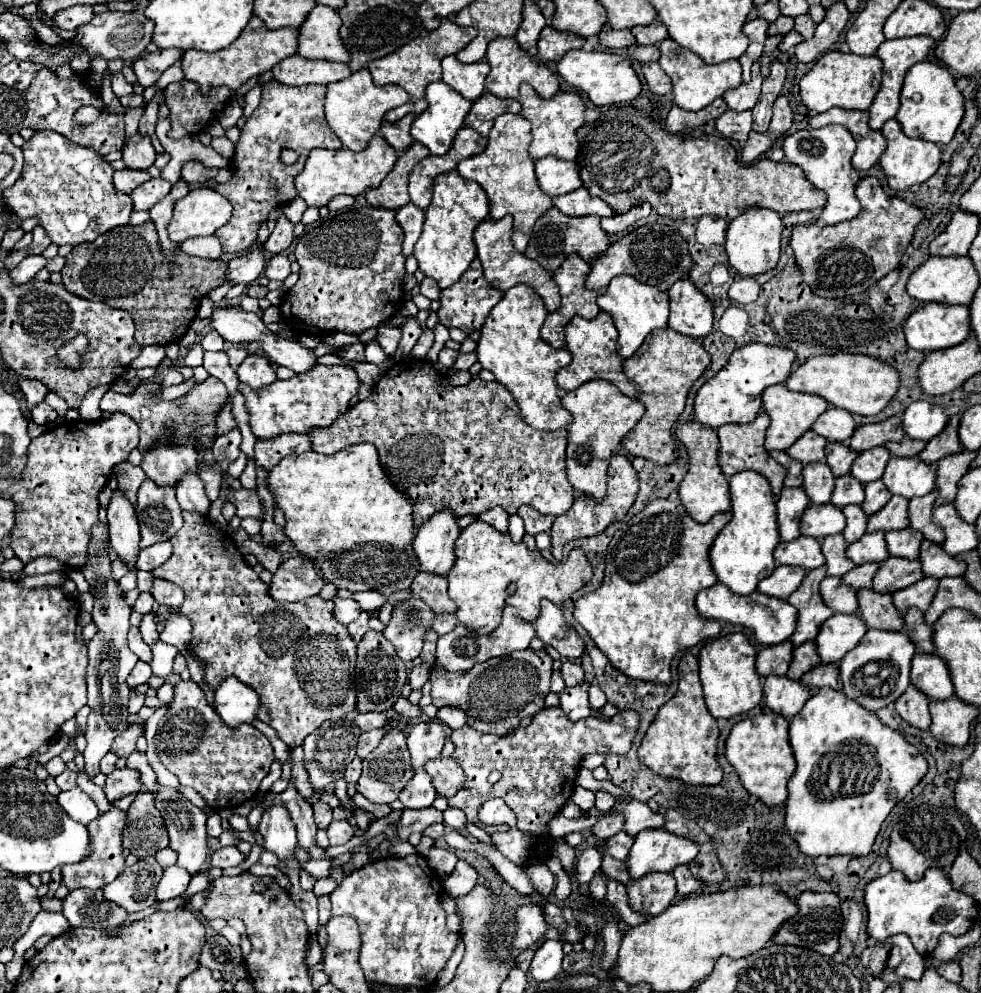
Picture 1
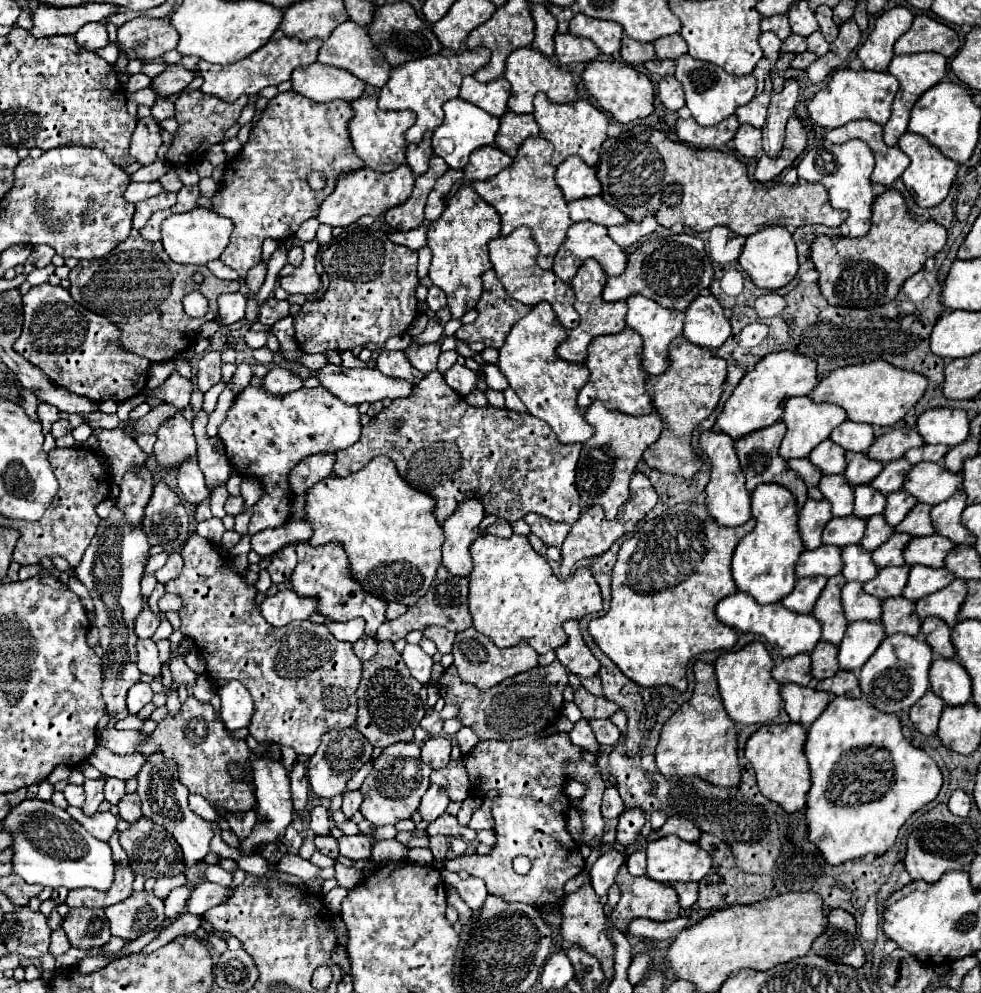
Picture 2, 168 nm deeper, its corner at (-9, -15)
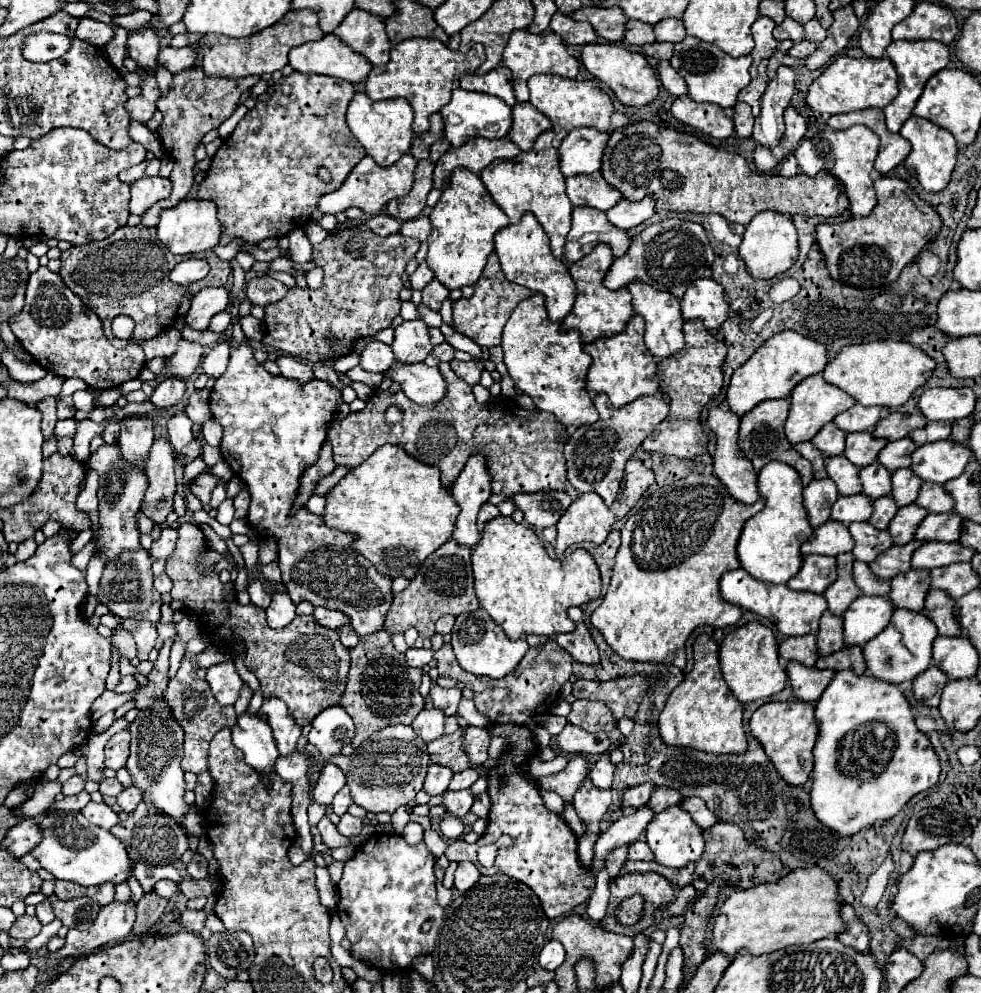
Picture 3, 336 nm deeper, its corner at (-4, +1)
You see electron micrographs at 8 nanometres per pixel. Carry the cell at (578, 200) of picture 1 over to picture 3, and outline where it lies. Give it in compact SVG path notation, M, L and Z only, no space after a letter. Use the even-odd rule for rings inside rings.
M600 172L592 176L570 176L566 178L566 194L574 206L592 206L602 212L610 210L622 200L622 194L608 186Z

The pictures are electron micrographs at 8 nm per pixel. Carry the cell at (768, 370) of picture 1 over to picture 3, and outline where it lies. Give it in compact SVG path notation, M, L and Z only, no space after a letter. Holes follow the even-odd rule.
M786 330L780 332L772 338L768 338L752 356L748 362L744 362L730 380L730 386L726 390L726 402L728 408L742 416L754 406L758 406L764 400L774 400L774 398L786 398L792 388L802 382L808 376L814 376L824 370L828 358L826 358L826 348L824 344L818 344L806 336L800 336L798 332Z

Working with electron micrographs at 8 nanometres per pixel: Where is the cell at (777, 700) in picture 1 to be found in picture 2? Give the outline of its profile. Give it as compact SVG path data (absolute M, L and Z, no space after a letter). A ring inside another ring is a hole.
M783 684L781 696L785 702L785 710L793 722L803 724L809 728L819 714L827 708L833 696L827 692L819 692L809 686L797 686L797 684Z

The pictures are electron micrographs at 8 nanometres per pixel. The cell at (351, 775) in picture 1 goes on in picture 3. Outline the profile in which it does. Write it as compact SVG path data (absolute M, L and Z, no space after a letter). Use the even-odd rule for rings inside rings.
M344 786L344 788L334 796L332 810L334 810L338 816L342 816L342 814L346 814L346 810L348 810L350 804L352 804L352 800L350 800L350 788Z

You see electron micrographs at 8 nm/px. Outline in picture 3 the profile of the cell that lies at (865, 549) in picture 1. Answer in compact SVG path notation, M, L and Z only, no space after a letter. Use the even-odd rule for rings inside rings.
M916 504L900 508L898 514L892 518L892 522L888 524L888 532L894 540L894 544L908 544L916 532L918 524L924 520L924 516L928 516L928 512Z

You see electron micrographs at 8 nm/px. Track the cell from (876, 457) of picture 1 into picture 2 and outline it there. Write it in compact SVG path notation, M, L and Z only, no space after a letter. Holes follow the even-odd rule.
M899 458L899 460L887 462L885 468L881 470L881 474L871 482L871 486L877 488L877 490L883 492L883 494L897 492L897 490L903 488L905 476L909 474L911 468L913 468L913 464L909 464L905 458Z

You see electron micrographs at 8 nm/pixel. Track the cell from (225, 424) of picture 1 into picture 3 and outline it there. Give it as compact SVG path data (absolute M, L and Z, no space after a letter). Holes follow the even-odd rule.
M230 338L226 342L230 344L230 364L212 388L210 410L212 418L224 428L222 458L248 484L252 498L248 510L250 526L262 538L278 538L282 580L294 604L308 600L314 606L340 610L350 616L350 624L360 636L380 630L392 600L392 580L378 574L364 556L350 548L352 534L328 528L320 516L310 514L306 508L290 516L300 476L316 462L328 428L340 404L344 404L340 390L318 378L300 384L298 380L272 376L252 356L248 340L240 346L232 346ZM260 452L268 452L268 460L262 460Z

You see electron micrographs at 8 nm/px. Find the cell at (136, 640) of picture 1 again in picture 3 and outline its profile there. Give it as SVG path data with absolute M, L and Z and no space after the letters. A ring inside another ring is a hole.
M124 620L122 626L134 636L138 644L138 658L148 660L148 654L156 642L156 626L150 622L140 622L140 620Z

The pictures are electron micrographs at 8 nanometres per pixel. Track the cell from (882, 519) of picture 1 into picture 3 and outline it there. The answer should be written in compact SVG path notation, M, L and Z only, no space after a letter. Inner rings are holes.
M922 482L918 498L916 498L914 504L926 508L932 514L940 514L940 512L950 512L952 506L954 506L954 500L946 494L944 486Z

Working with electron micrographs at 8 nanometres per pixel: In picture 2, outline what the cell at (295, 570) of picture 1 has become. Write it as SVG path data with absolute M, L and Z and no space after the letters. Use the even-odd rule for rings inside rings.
M281 590L271 598L265 598L261 604L263 618L275 626L287 626L295 620L305 620L317 612L317 600L299 598L293 590Z

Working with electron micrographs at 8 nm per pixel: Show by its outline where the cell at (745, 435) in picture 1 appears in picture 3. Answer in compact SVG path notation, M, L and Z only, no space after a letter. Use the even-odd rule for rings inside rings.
M780 398L780 400L760 402L756 408L752 408L752 412L746 412L740 418L738 446L740 446L742 454L752 462L756 472L762 466L766 466L768 462L772 462L772 460L782 460L784 464L792 466L800 474L802 486L808 486L808 482L812 480L812 466L810 466L810 462L806 458L802 458L796 450L792 450L792 444L784 436L784 420L788 416L788 406L790 406L790 400L788 398Z

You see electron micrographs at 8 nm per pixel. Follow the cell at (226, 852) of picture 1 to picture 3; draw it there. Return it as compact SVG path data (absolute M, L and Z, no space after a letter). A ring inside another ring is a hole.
M194 854L192 862L188 864L188 874L192 878L196 878L196 880L206 878L208 876L208 860L204 856L200 856L200 854Z

